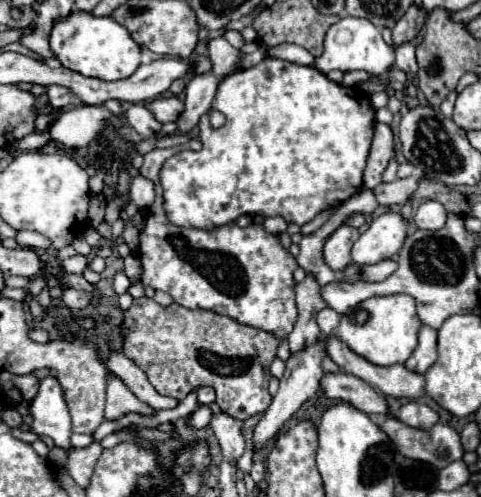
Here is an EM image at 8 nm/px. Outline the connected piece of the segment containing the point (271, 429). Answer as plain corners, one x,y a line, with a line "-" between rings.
317,341
315,347
307,347
301,353
291,355
287,359
287,369
285,369
285,375
281,377
279,391
273,397
273,403
269,405
265,415
259,419
259,423
257,423
255,431
253,431
253,449
263,449
273,437
277,437
281,427
301,409
301,405
315,397
315,393
319,391
319,381
323,377
323,369
321,369
321,359
325,355
323,347
325,347
325,341

